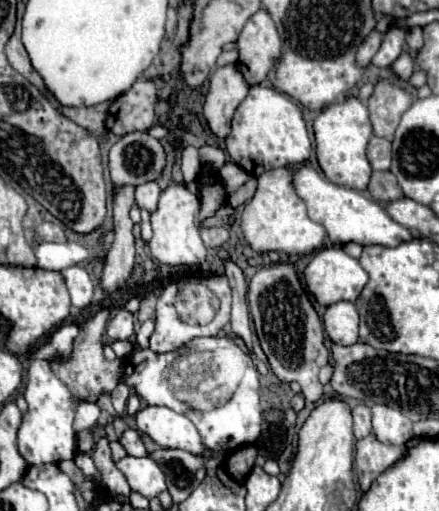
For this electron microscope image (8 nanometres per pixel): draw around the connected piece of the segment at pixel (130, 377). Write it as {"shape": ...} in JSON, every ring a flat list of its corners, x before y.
{"shape":[[150,350,134,352,124,364,124,382,136,388,138,396,150,406,168,406,180,412,180,400,176,400,168,384,168,368,174,362,174,354,154,354]]}

